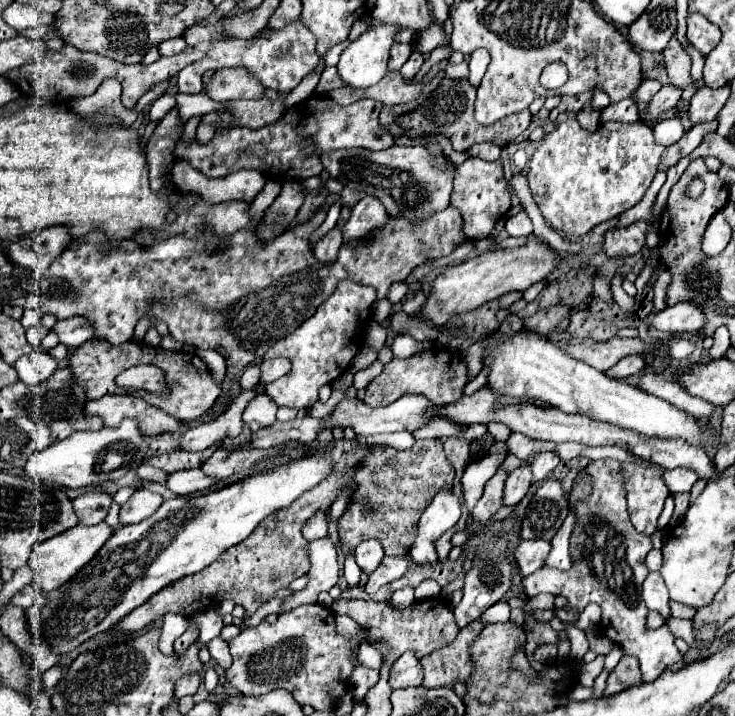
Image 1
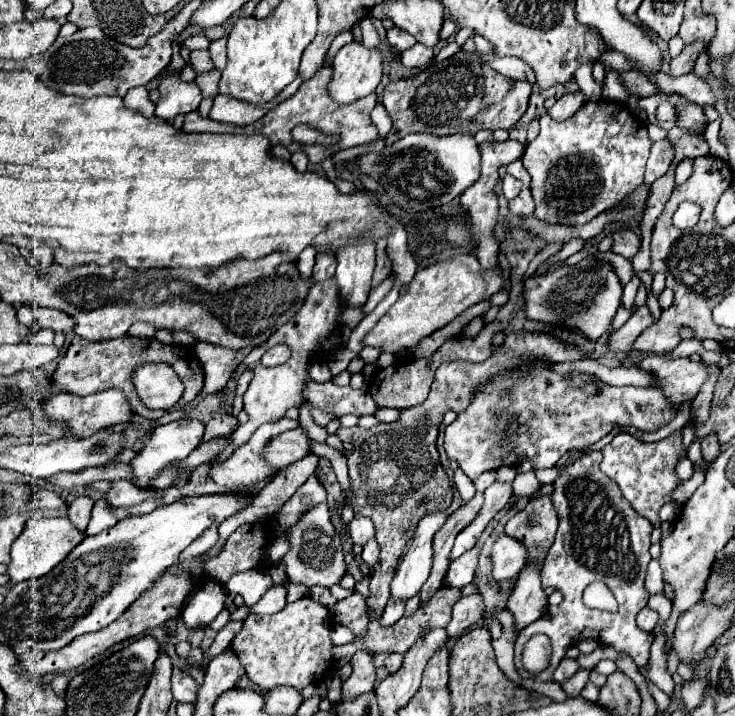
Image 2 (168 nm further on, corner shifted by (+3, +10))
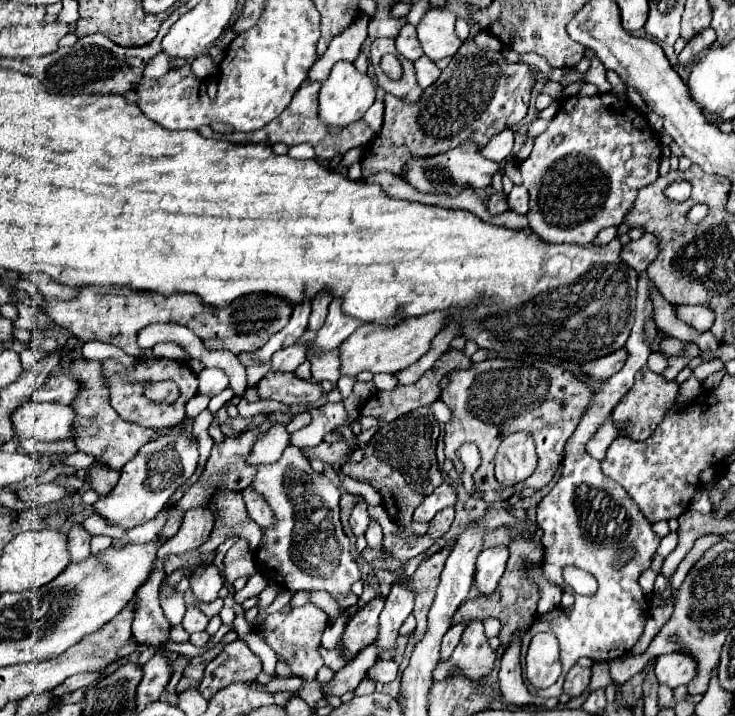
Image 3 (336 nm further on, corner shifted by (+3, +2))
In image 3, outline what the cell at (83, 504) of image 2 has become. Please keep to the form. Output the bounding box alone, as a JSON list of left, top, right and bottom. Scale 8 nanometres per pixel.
[68,524,92,562]

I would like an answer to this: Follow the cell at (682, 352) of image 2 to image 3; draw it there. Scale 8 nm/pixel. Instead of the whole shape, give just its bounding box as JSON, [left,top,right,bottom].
[648,352,668,374]

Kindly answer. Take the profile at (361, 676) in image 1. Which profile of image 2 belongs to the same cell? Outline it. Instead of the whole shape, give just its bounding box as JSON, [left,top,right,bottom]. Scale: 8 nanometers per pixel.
[330,624,354,644]

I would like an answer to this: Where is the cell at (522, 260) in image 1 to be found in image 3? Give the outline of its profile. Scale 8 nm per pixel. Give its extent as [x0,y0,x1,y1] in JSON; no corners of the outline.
[340,312,450,376]

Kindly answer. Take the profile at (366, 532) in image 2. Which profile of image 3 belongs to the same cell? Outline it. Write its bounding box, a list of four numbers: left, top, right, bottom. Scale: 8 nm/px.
[350,504,370,536]

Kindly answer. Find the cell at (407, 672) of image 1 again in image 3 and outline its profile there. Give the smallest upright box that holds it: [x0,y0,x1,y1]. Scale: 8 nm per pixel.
[368,660,398,682]

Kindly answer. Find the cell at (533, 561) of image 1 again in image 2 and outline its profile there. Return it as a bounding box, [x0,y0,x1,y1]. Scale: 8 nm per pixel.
[492,536,526,580]

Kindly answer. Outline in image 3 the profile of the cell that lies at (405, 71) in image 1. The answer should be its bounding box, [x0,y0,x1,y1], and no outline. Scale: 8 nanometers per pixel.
[414,56,440,88]

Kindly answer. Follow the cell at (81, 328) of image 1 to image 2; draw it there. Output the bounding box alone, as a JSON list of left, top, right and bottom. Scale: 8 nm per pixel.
[36,308,74,332]

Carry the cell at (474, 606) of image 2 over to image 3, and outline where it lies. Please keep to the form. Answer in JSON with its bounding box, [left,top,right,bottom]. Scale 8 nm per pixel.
[434,620,496,680]

